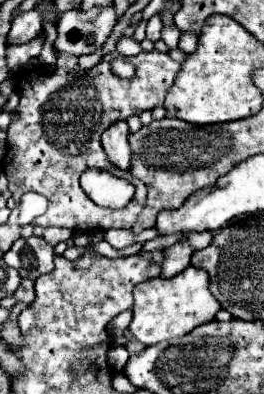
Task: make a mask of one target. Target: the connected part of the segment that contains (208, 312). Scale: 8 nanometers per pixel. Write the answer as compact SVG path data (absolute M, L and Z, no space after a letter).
M187 267L173 279L155 277L145 283L139 283L133 291L135 305L133 305L133 321L129 331L145 345L155 345L179 335L189 333L191 329L205 325L215 319L215 313L221 309L219 301L209 291L207 271Z

